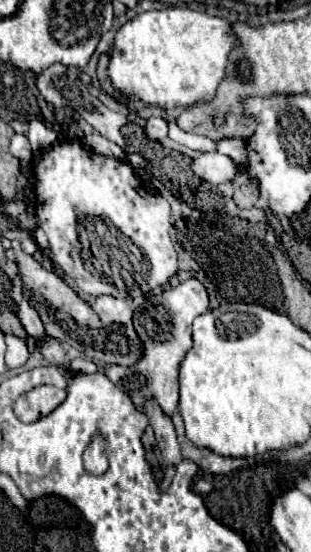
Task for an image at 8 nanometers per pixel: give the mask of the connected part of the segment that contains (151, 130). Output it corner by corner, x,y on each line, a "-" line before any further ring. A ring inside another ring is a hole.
151,117
147,121
147,127
145,127
145,133
149,135
149,139
165,139
167,137
167,131
169,131
169,123
167,119
161,119
161,117

